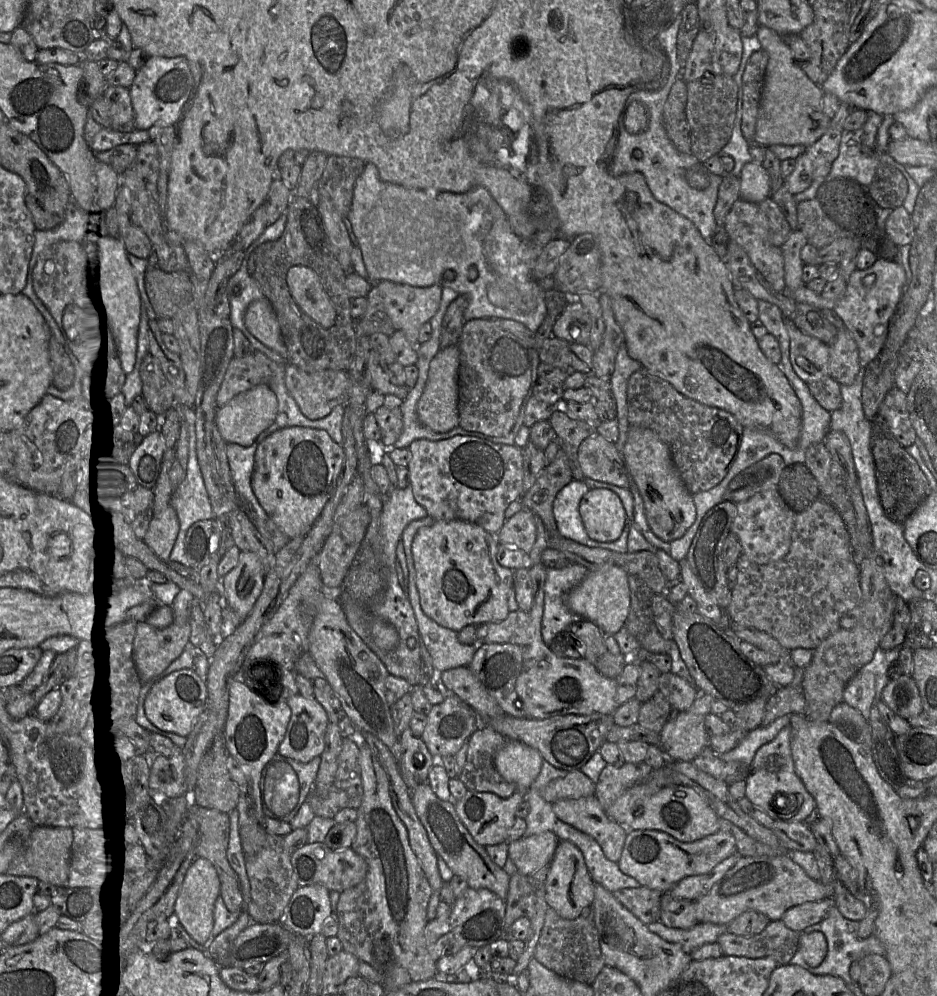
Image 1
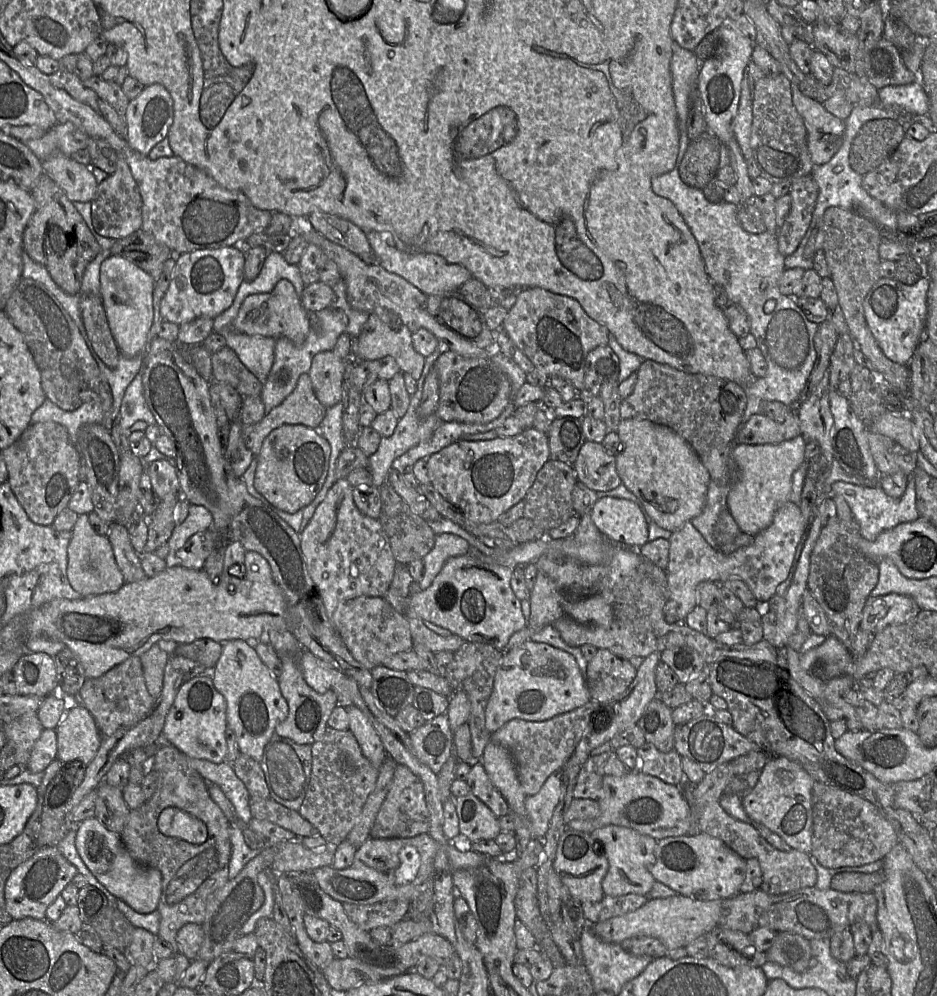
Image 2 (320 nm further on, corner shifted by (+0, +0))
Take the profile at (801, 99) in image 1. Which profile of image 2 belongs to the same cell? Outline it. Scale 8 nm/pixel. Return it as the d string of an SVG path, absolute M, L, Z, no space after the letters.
M791 84L793 104L804 120L808 149L815 166L829 162L840 149L845 121L826 110L815 99L805 96L799 86Z

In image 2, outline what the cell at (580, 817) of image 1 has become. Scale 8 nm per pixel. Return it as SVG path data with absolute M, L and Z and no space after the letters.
M616 825L597 828L590 835L596 842L601 843L602 852L609 863L607 874L602 881L605 896L616 897L626 894L648 896L656 882L651 868L655 863L654 850L657 840L631 828Z

